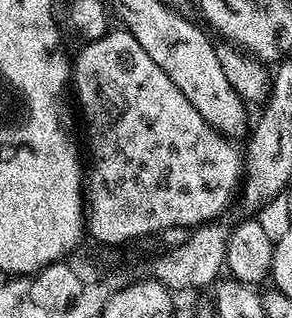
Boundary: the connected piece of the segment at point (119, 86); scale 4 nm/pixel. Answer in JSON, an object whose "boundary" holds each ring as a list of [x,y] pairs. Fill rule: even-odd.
{"boundary":[[[124,27],[110,28],[108,33],[102,38],[94,41],[86,41],[81,45],[82,49],[78,51],[77,57],[71,61],[71,89],[75,94],[75,105],[79,110],[79,117],[85,120],[85,133],[89,136],[89,157],[87,153],[87,172],[83,177],[83,196],[87,206],[87,233],[91,238],[94,237],[101,245],[125,245],[128,241],[137,241],[140,237],[149,237],[152,233],[161,233],[164,229],[177,229],[180,225],[189,225],[196,227],[206,223],[213,223],[218,220],[217,217],[229,204],[233,197],[238,196],[239,186],[243,181],[243,153],[236,140],[226,137],[209,126],[195,107],[188,102],[187,98],[178,87],[159,69],[158,64],[154,62],[143,51],[139,42]]]}

